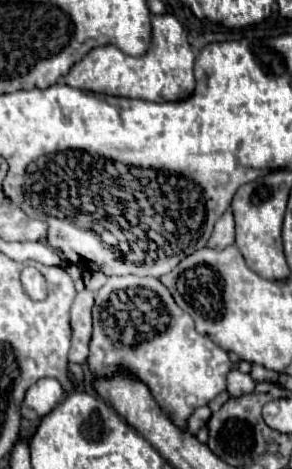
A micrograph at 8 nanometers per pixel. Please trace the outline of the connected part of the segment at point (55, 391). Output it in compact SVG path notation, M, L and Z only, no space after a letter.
M41 378L35 382L21 404L21 416L27 420L37 420L47 416L61 400L63 388L55 378Z

